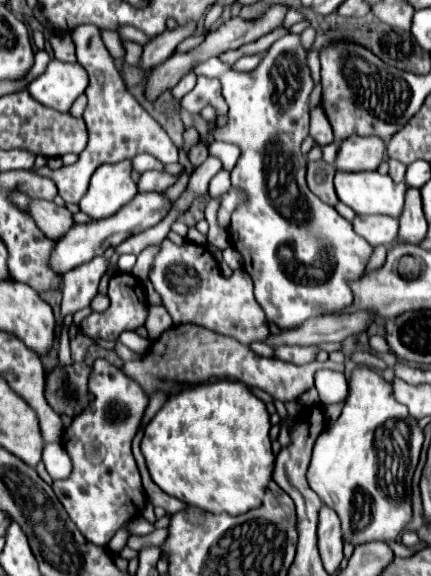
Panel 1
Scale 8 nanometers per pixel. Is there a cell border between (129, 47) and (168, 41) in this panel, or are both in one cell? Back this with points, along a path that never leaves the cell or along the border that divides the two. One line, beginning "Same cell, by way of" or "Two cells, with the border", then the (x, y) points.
Two cells, with the border (138, 67), (140, 65), (140, 58), (143, 52), (143, 45)

